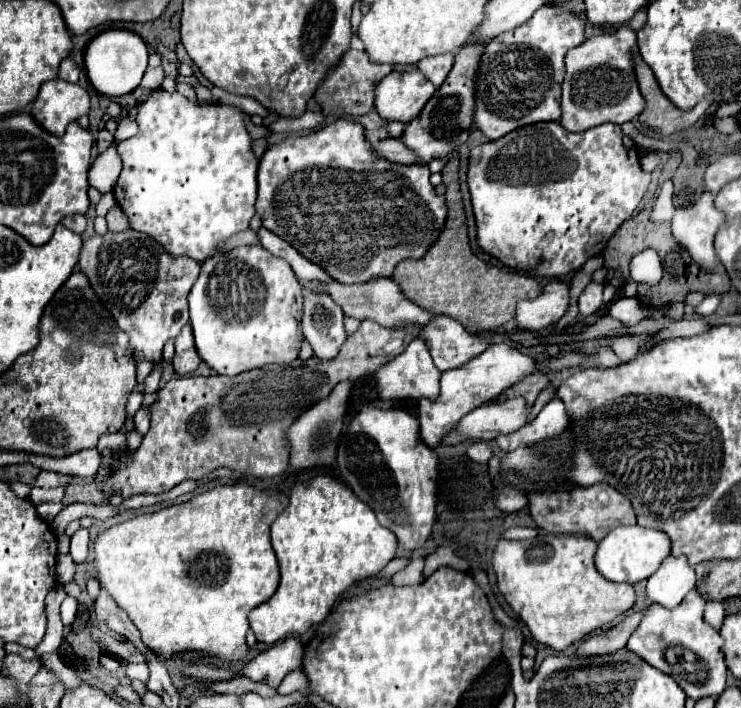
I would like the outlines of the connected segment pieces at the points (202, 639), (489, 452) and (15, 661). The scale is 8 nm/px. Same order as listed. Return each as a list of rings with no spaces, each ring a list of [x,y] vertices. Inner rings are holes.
[[[236,481],[232,485],[216,485],[188,503],[138,515],[98,535],[94,543],[96,579],[128,613],[144,645],[158,655],[170,657],[182,651],[202,651],[226,663],[240,661],[248,653],[248,613],[270,599],[280,581],[276,555],[270,545],[270,525],[286,505],[286,495],[280,501],[278,495],[268,495],[246,481]]]
[[[476,441],[468,447],[468,457],[478,463],[488,463],[492,459],[492,455],[494,455],[494,449],[486,441]]]
[[[8,655],[4,659],[4,667],[2,673],[6,677],[14,677],[14,681],[22,687],[26,687],[30,683],[30,679],[36,675],[36,671],[40,669],[40,661],[36,659],[24,659],[20,655]]]

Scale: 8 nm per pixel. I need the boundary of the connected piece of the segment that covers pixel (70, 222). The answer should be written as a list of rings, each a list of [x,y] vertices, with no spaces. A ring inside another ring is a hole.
[[[70,215],[70,217],[64,217],[64,219],[62,219],[62,225],[80,235],[80,233],[84,233],[84,229],[86,229],[86,217],[84,217],[84,215]]]

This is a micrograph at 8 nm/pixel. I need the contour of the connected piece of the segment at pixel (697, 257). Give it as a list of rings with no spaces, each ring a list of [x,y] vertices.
[[[704,191],[696,205],[678,209],[671,221],[671,230],[678,243],[682,243],[696,263],[714,267],[714,235],[724,223],[724,213],[714,207],[714,195]]]

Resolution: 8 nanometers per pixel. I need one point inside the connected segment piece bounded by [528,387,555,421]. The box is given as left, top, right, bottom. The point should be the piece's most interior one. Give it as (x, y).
(545, 395)

